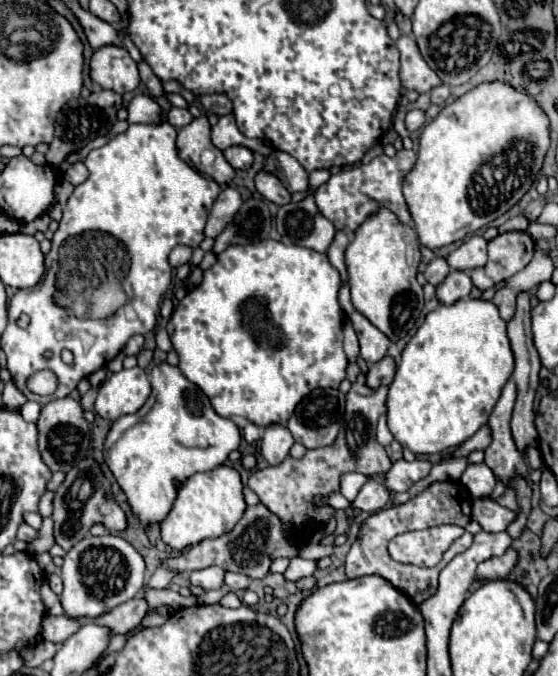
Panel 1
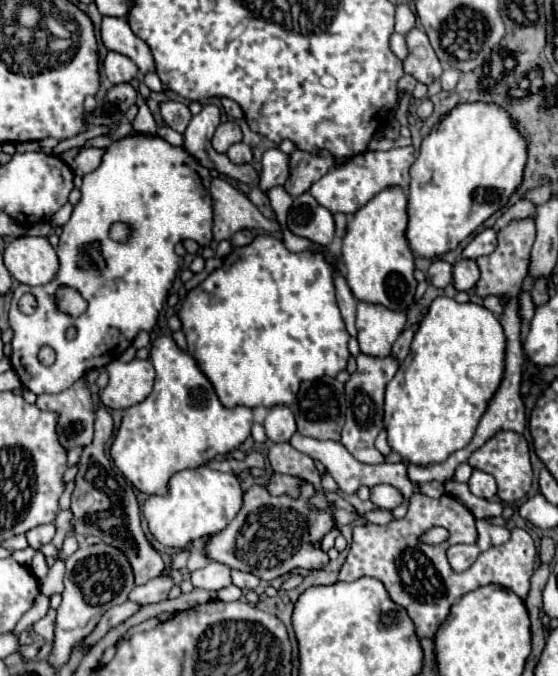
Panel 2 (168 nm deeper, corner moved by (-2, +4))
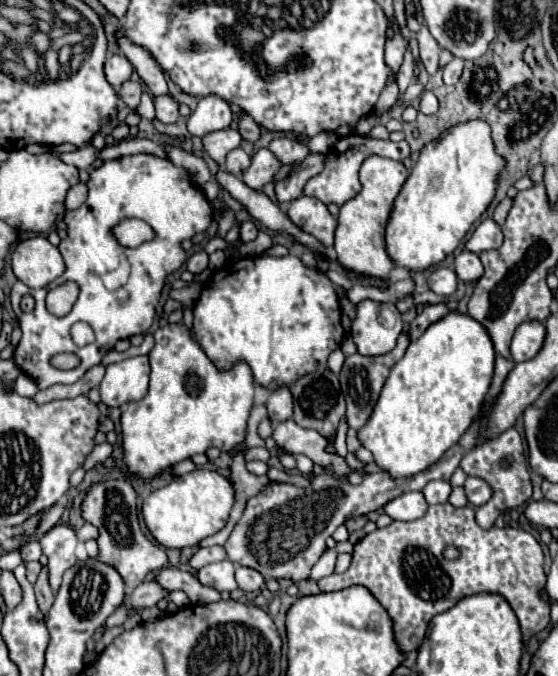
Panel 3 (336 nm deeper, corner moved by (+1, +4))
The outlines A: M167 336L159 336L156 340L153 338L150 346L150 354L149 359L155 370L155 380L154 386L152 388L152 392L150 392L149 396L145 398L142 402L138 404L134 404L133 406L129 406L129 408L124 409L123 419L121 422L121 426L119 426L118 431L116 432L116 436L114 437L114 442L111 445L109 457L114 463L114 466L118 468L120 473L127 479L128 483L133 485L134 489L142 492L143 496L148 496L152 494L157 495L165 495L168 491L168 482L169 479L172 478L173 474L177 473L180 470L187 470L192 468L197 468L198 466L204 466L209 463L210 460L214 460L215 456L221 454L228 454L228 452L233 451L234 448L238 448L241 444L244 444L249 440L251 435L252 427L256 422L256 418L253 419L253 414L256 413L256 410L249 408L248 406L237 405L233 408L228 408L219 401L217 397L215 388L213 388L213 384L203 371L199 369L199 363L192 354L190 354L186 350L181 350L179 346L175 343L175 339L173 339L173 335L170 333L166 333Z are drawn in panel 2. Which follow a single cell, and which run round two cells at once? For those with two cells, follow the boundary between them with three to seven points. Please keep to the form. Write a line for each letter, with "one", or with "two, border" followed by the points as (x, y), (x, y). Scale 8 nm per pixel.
A: one

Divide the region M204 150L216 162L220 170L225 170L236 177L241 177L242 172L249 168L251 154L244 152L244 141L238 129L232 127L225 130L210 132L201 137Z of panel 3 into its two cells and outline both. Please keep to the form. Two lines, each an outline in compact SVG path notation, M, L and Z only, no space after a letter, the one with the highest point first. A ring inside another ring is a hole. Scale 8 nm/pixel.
M232 127L210 132L210 134L201 138L204 150L208 152L207 154L216 162L220 170L225 170L225 159L228 152L244 144L242 136L238 133L238 129L232 129Z
M244 146L232 149L228 152L225 159L225 171L236 177L241 177L242 172L249 168L251 163L251 154L244 152Z

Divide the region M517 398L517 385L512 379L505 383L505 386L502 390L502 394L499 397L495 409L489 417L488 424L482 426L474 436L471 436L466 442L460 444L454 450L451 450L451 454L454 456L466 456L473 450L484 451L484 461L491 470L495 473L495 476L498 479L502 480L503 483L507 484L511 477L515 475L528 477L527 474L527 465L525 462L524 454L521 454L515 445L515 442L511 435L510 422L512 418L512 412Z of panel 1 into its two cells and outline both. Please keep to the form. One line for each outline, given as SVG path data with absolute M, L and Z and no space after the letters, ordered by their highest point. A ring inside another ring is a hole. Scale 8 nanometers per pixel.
M510 379L486 424L491 430L492 442L485 448L484 461L505 484L515 475L528 477L525 456L517 450L511 435L510 422L516 398L517 385Z
M487 425L482 426L474 436L471 436L471 438L469 438L466 442L463 442L463 444L460 444L460 446L456 449L451 450L450 453L454 456L468 457L468 454L473 452L473 450L485 451L485 448L487 448L491 442L492 434L490 428L488 428Z

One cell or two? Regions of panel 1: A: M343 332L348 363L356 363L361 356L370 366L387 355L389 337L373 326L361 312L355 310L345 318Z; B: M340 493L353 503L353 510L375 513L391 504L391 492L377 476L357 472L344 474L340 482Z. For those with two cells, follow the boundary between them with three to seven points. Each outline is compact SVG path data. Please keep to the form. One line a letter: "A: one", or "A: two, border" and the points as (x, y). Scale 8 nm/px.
A: two, border (346, 317), (354, 329), (360, 355)
B: two, border (369, 476), (360, 487), (352, 502)

